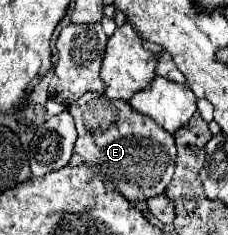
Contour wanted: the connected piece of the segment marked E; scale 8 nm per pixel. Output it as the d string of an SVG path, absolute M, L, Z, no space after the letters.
M85 93L69 105L69 113L79 133L75 153L97 169L99 175L107 177L131 203L147 201L167 189L175 169L175 141L151 117L137 113L127 101L109 99L99 93Z

